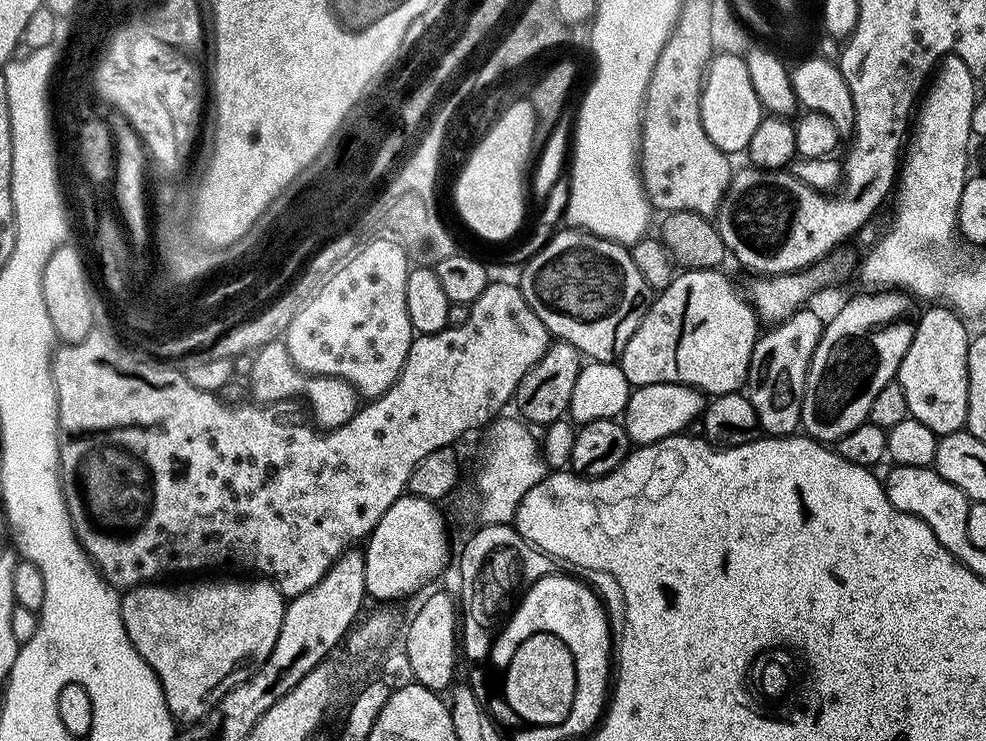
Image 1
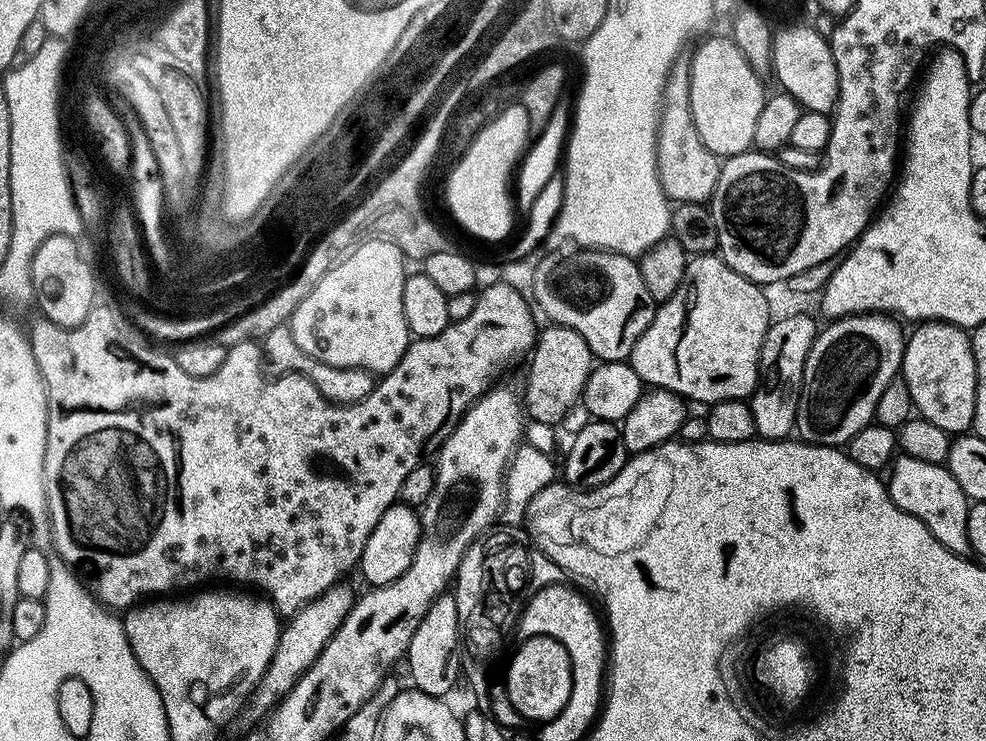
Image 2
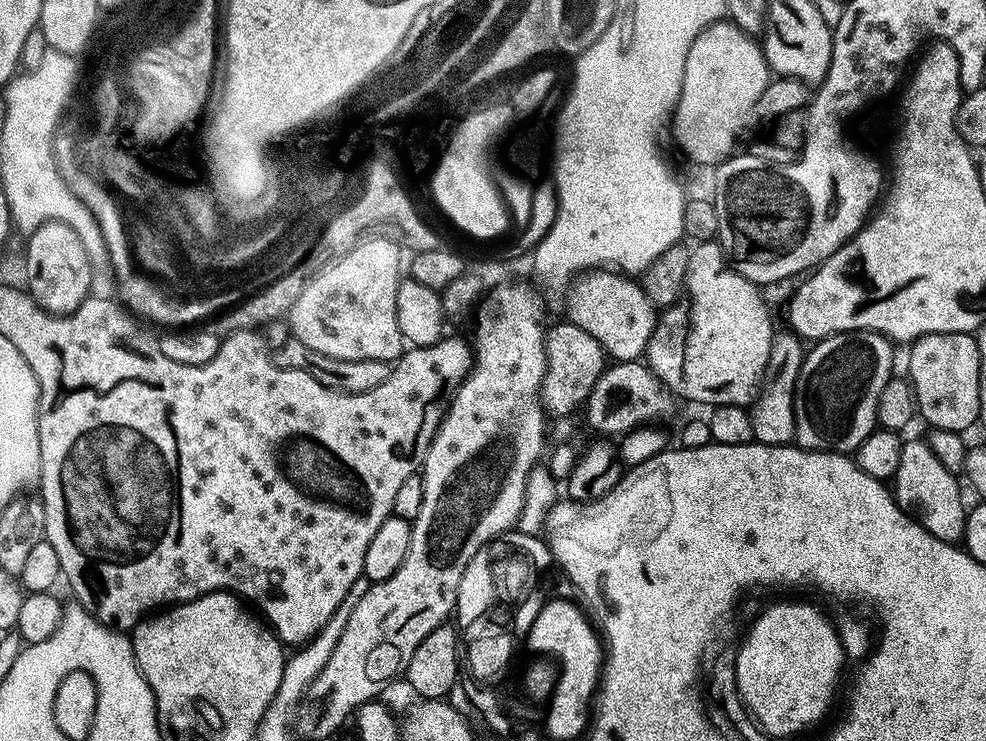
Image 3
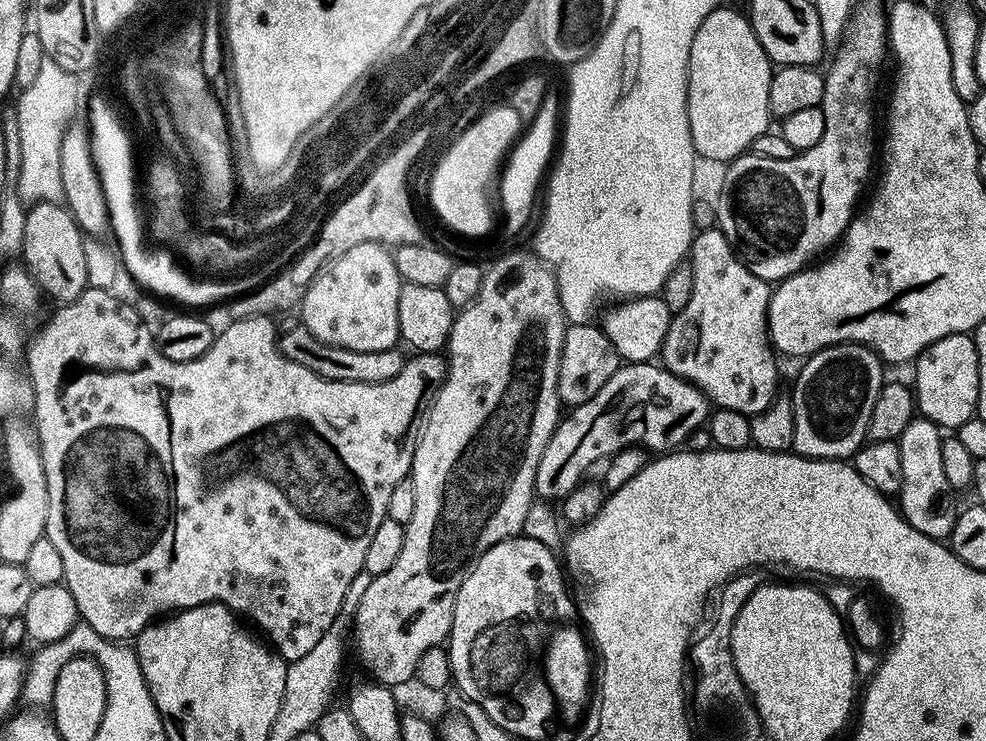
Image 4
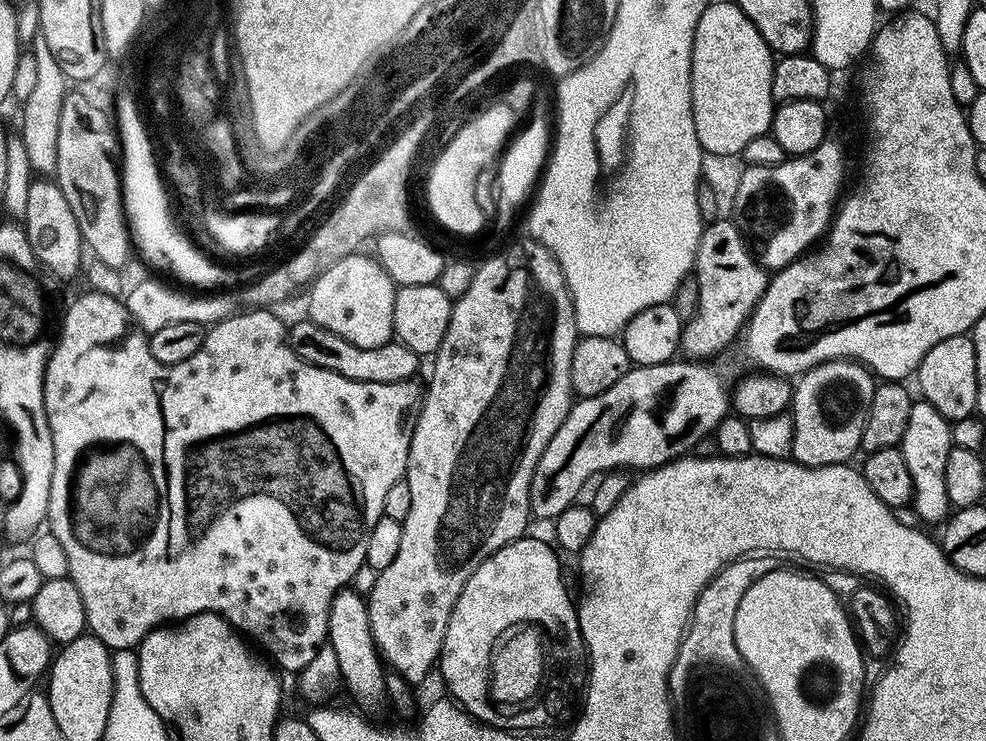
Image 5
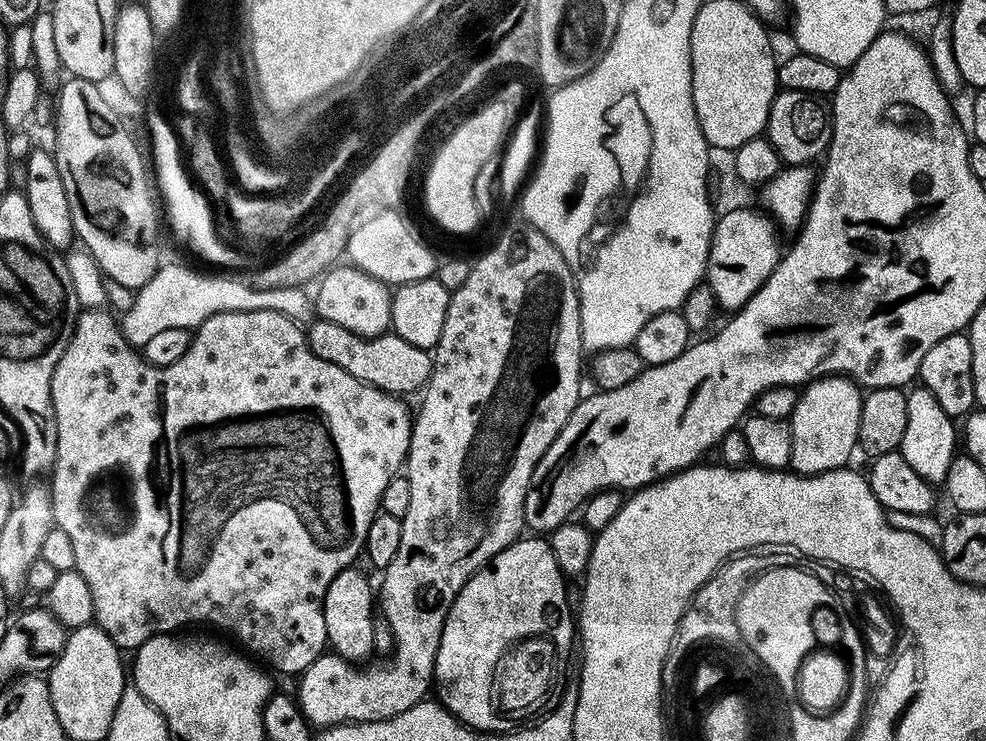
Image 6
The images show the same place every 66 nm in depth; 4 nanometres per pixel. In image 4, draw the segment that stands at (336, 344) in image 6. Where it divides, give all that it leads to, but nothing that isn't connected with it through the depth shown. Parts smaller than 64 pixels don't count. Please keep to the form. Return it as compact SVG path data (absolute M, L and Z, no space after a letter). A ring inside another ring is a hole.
M295 326L288 333L279 337L280 353L290 362L298 362L298 366L306 366L306 370L314 370L327 380L334 382L366 382L367 384L381 384L390 378L394 378L404 366L405 353L400 353L399 347L390 350L370 350L359 352L358 350L346 350L342 346L330 346L326 342L318 342L310 330L302 326Z

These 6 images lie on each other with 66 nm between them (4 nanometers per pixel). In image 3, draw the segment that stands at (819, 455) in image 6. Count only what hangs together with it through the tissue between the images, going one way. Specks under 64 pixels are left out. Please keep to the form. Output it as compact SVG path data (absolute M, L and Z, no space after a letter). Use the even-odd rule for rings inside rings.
M834 332L825 340L817 340L807 349L804 364L796 379L795 443L810 452L855 453L856 448L872 432L877 431L876 411L878 398L888 380L893 379L892 372L893 341L876 332Z

